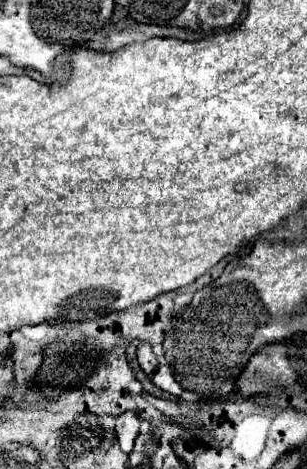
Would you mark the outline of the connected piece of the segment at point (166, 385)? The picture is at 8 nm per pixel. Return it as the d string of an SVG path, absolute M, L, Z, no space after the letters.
M167 365L159 367L159 369L151 375L151 379L153 379L153 383L155 383L159 389L163 389L163 391L175 395L175 397L181 397L183 391L185 391L179 383L175 383L175 377L173 377L173 373L171 373L171 369L169 369Z

